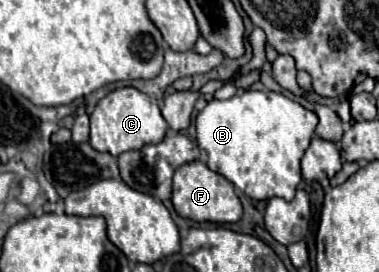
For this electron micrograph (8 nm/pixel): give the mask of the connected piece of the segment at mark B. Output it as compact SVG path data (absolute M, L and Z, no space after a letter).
M242 91L230 99L212 99L196 115L196 141L208 155L208 167L222 173L234 187L244 191L252 199L282 197L290 201L300 183L300 159L310 145L314 129L318 125L316 113L304 109L300 103L284 97L276 91Z

